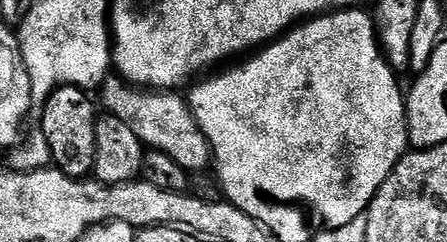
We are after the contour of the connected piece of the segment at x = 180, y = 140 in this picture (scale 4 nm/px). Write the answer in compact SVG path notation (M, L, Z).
M109 77L100 88L98 99L102 107L104 102L103 110L125 123L145 148L166 153L166 157L178 161L178 165L182 165L182 169L189 173L204 171L207 167L209 170L212 163L212 146L206 141L198 121L192 116L188 100L183 94L141 89L129 85L122 78Z

